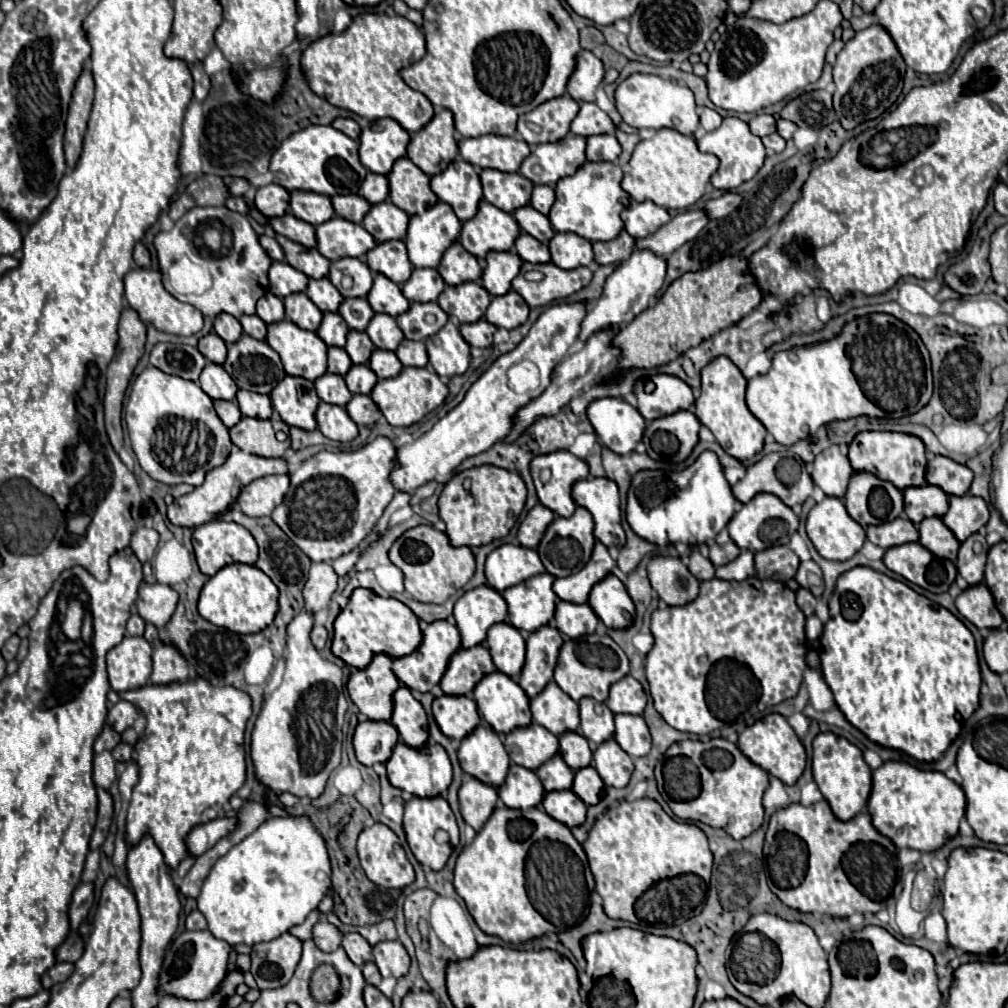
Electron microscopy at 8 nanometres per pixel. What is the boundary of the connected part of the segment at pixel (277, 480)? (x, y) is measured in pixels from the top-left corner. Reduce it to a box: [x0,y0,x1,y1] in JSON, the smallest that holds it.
[238,475,288,517]

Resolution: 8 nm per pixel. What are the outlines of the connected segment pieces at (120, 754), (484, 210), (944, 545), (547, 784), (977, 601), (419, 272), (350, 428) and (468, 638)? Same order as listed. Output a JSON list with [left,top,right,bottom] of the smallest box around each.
[[112,743,132,763],[460,201,520,259],[918,517,960,561],[536,755,574,793],[956,583,1004,631],[402,269,446,303],[316,403,358,441],[454,587,508,649]]

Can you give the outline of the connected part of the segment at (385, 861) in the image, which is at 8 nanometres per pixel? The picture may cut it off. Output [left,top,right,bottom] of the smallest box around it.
[358,823,414,889]

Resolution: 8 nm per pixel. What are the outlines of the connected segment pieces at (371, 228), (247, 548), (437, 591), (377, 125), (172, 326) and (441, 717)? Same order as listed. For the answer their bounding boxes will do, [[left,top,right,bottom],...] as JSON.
[[362,201,410,243],[192,519,258,577],[390,525,476,605],[360,119,408,175],[124,269,204,337],[432,695,480,741]]

